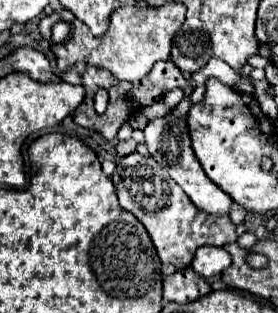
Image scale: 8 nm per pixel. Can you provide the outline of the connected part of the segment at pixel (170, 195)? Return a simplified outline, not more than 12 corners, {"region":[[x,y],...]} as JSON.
{"region":[[139,152],[111,180],[161,264],[191,266],[199,246],[237,240],[229,216],[199,212]]}

